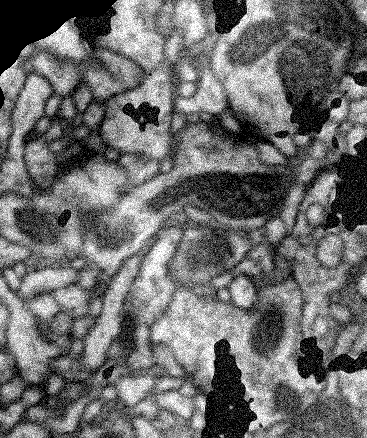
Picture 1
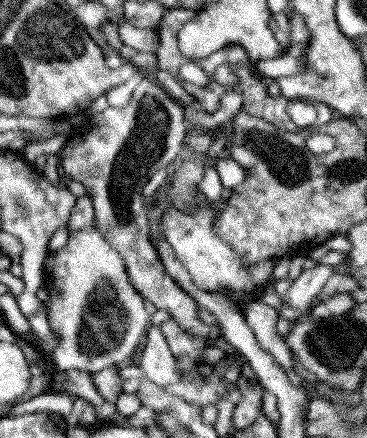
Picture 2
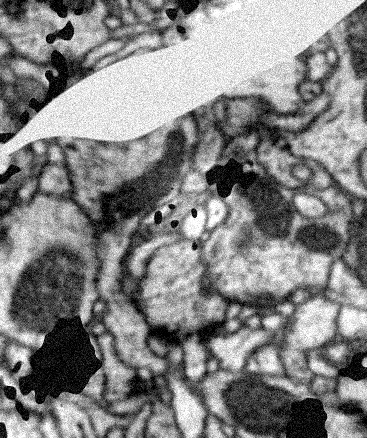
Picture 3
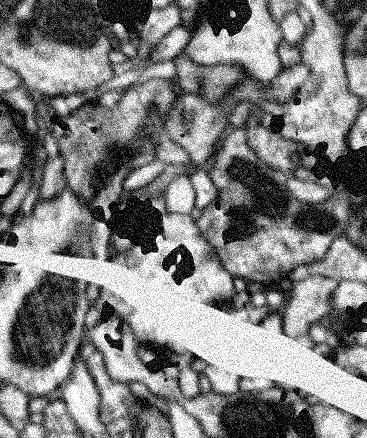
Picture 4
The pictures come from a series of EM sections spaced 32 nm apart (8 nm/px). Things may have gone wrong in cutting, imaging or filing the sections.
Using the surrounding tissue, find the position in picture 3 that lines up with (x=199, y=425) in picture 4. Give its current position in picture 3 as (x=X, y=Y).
(x=201, y=404)

